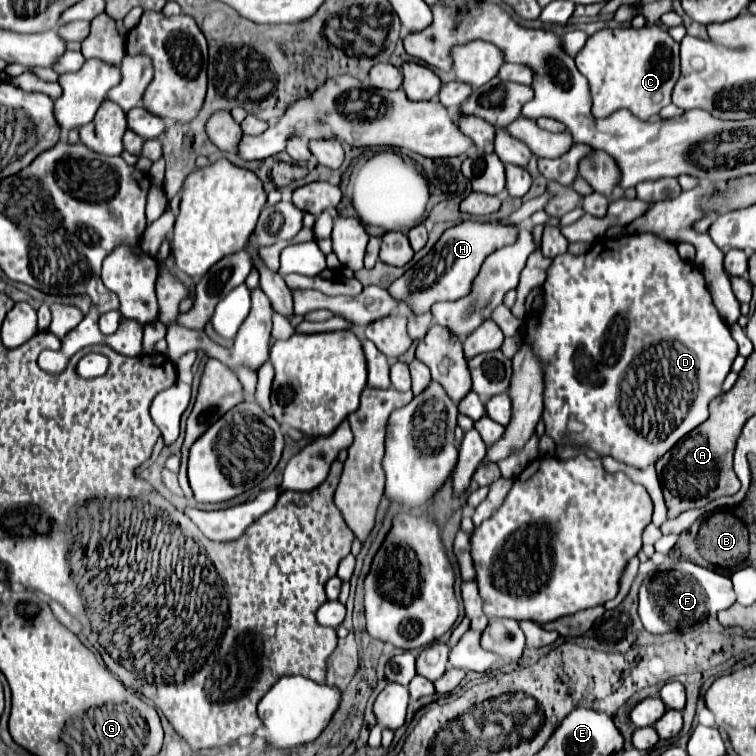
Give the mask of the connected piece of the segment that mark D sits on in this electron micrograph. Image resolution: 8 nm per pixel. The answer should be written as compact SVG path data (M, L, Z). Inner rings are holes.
M628 234L620 238L608 238L608 236L598 238L586 254L556 256L548 268L548 278L542 286L542 292L544 292L542 306L532 314L532 318L526 316L524 320L526 324L524 340L530 342L530 350L542 362L542 374L544 374L542 420L546 424L546 434L558 446L576 442L578 446L588 446L600 456L612 456L618 462L624 462L628 466L642 470L650 464L656 464L656 460L660 460L682 436L692 432L696 426L700 426L708 418L708 404L712 398L722 394L722 382L726 374L730 372L734 358L738 356L738 346L732 340L726 322L718 316L718 310L712 304L702 270L696 264L682 260L678 256L676 244L662 240L654 234Z

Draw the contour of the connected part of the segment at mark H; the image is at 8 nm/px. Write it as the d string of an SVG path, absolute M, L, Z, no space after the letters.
M464 220L440 236L440 240L434 244L432 252L424 256L420 262L414 264L412 270L406 270L398 280L394 280L388 288L388 292L408 308L412 308L412 314L424 314L432 308L436 302L450 302L466 296L470 292L470 284L474 282L474 276L478 276L480 266L488 254L494 250L512 244L518 238L518 226L514 224L500 224L500 222L474 222Z

